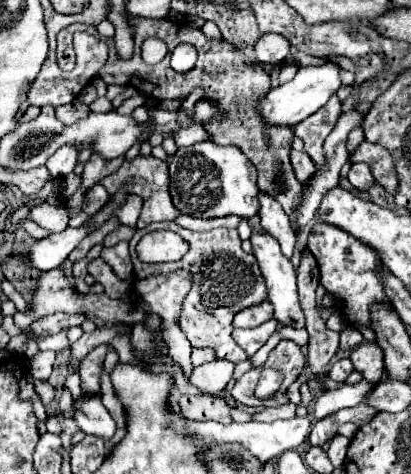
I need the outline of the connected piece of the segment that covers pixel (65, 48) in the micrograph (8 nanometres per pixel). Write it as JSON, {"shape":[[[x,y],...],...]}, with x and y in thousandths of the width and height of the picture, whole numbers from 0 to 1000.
{"shape":[[[170,53],[161,61],[151,61],[141,70],[141,137],[156,146],[156,150],[170,150],[180,141],[180,103],[175,103],[175,74],[185,65],[209,65],[209,70],[224,70],[234,74],[234,61],[229,57],[214,57],[214,53]]]}

